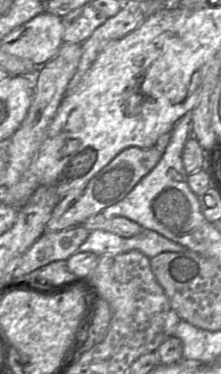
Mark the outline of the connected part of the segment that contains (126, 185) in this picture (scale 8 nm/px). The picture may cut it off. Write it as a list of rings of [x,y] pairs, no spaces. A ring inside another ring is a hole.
[[[171,133],[161,135],[150,148],[129,147],[121,151],[111,162],[90,179],[82,190],[73,190],[53,209],[46,224],[45,232],[58,232],[81,225],[86,219],[101,213],[126,197],[128,193],[143,179],[160,161],[170,141]]]

